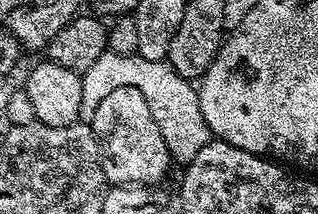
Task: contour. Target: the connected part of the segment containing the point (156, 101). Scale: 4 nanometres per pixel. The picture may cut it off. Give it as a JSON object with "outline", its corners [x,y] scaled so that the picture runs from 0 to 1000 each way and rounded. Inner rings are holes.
{"outline":[[[333,243],[292,294],[292,313],[255,346],[255,519],[248,565],[283,575],[292,519],[318,486],[330,444],[368,425],[368,407],[431,407],[443,444],[456,444],[456,481],[469,481],[469,519],[481,519],[481,575],[506,593],[506,631],[519,650],[541,757],[553,776],[582,780],[613,738],[632,687],[670,654],[657,575],[645,575],[645,537],[632,537],[632,481],[616,402],[591,364],[541,322],[525,285],[472,285],[434,257],[368,257]]]}

